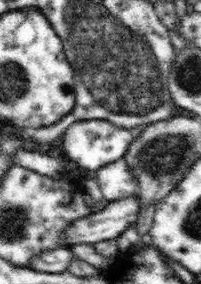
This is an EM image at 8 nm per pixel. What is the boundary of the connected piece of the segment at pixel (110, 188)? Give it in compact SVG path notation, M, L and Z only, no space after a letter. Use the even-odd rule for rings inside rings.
M119 158L95 171L102 195L109 202L138 196L138 182L124 158Z

